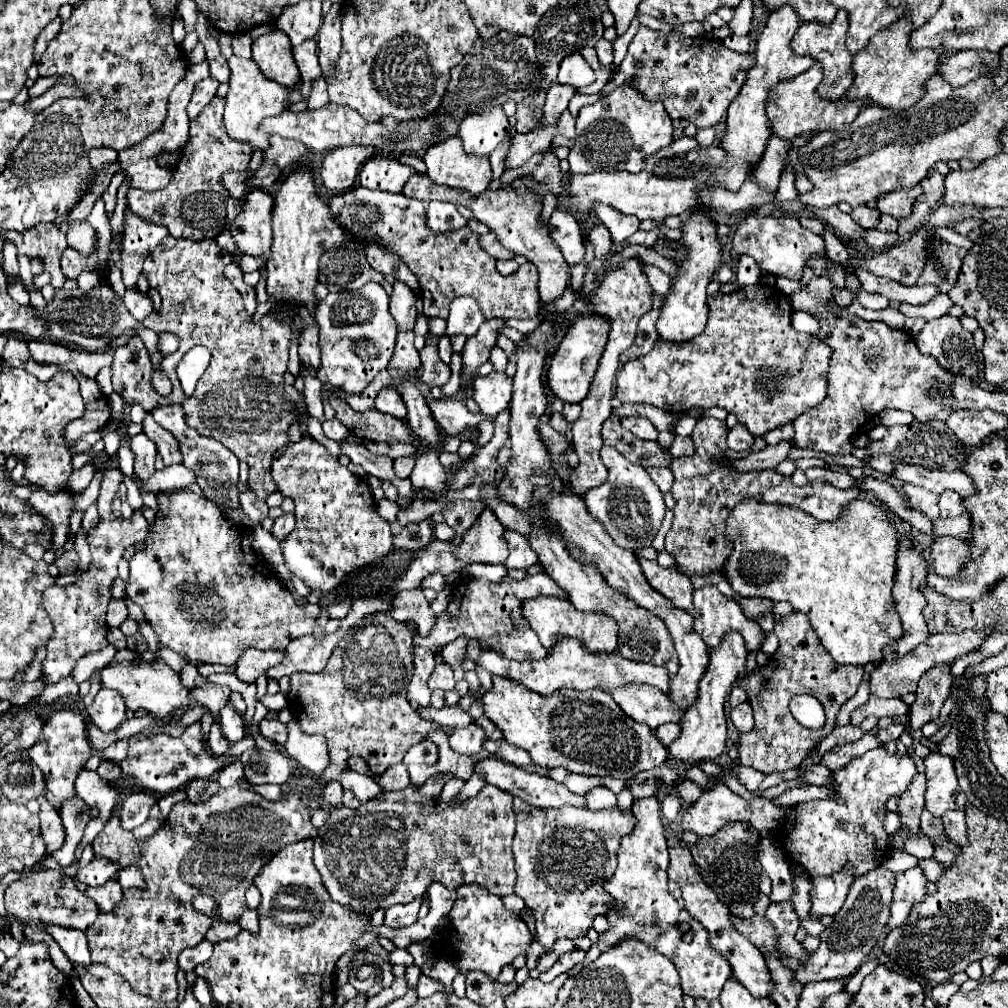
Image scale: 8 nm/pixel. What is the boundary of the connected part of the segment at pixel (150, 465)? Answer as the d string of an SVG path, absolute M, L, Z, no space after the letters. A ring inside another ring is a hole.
M138 433L130 439L130 447L136 455L136 475L140 479L150 479L154 475L154 457L156 457L156 445L144 435Z

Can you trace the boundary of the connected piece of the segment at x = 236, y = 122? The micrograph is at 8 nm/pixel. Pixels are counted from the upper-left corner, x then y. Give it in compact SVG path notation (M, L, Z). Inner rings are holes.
M230 57L228 67L230 67L230 81L228 81L230 89L226 95L226 111L224 111L224 123L226 123L228 135L236 141L244 141L244 143L252 145L254 149L266 149L268 147L268 135L258 131L256 125L264 117L280 115L284 111L286 99L288 99L288 89L266 79L252 59Z

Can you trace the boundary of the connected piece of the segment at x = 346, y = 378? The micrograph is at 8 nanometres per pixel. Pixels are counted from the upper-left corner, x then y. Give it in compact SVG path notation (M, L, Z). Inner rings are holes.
M366 283L362 291L328 293L328 325L320 325L320 367L316 377L322 383L342 387L348 393L360 393L376 377L378 371L386 369L396 343L396 321L388 311L388 295L378 283Z

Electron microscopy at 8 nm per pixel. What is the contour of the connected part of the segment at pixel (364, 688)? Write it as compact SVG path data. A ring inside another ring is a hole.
M374 615L370 619L362 619L360 623L352 625L348 635L340 639L334 647L326 667L320 673L294 673L290 677L290 693L288 705L294 717L300 721L306 733L320 733L328 741L328 755L330 765L322 773L322 781L338 779L342 771L348 771L346 759L358 755L366 759L376 775L382 775L386 769L398 765L406 751L424 741L430 731L444 731L452 735L450 727L440 727L432 721L422 719L406 699L406 685L412 677L412 631L406 623L392 619L390 615Z

